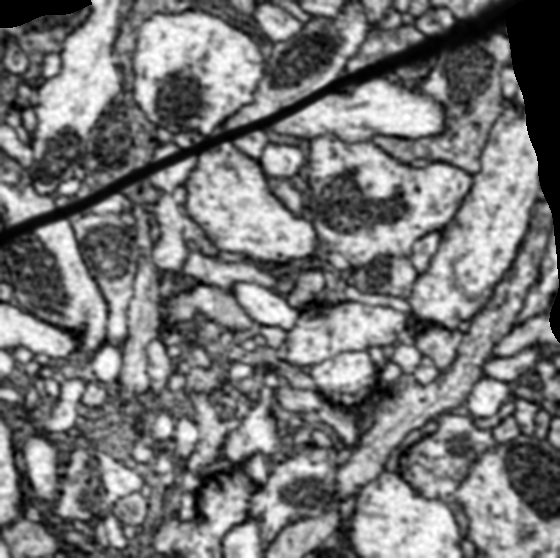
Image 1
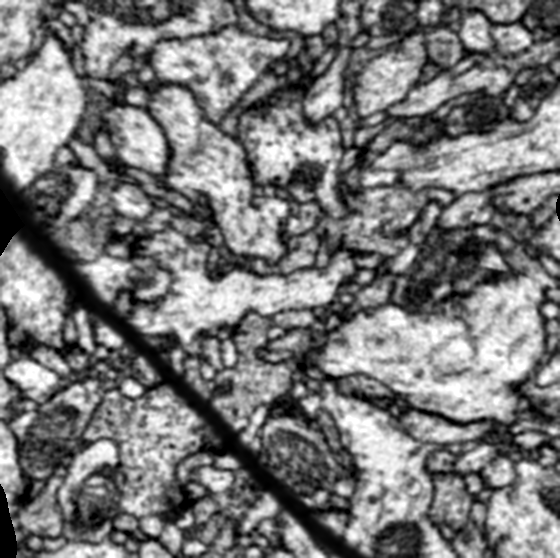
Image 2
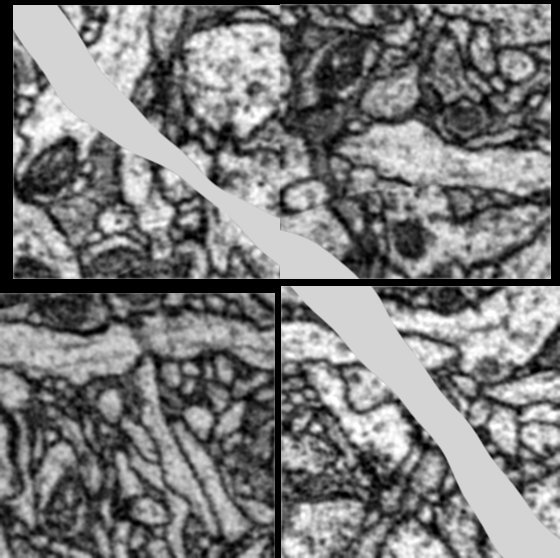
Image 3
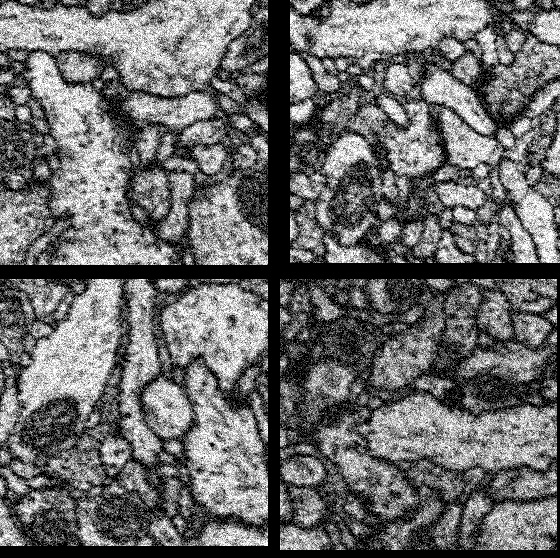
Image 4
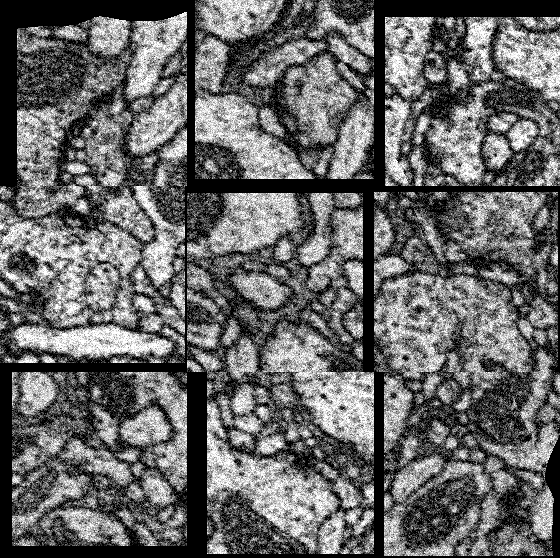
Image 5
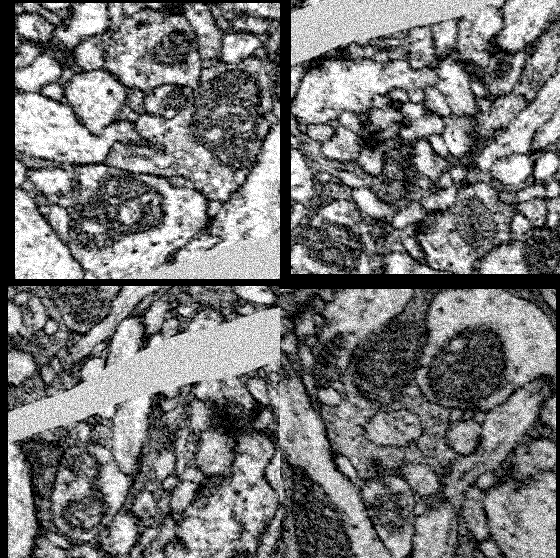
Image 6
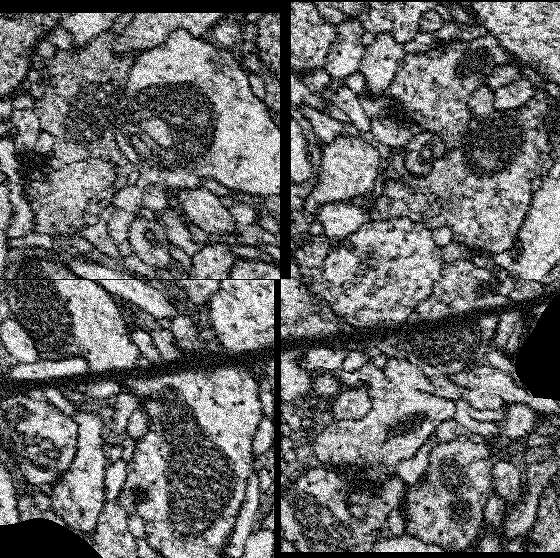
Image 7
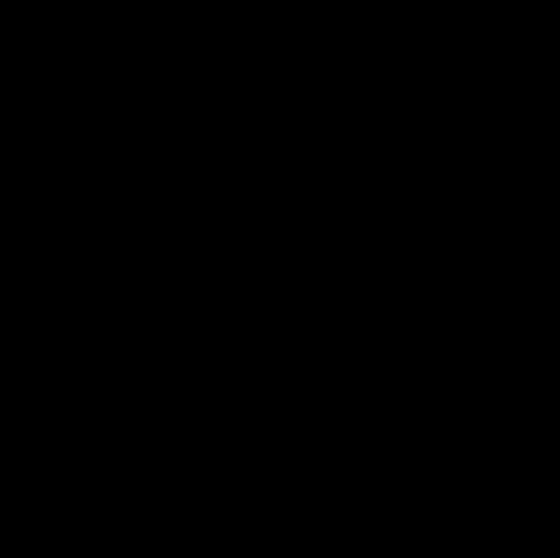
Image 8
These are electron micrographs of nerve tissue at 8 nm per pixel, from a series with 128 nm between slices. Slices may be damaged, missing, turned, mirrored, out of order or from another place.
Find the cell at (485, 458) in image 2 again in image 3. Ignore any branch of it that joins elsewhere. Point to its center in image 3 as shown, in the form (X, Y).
(546, 413)

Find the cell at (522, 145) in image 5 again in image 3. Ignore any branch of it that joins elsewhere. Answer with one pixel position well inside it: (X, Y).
(514, 67)

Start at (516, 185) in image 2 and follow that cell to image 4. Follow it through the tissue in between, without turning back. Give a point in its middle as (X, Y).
(525, 485)

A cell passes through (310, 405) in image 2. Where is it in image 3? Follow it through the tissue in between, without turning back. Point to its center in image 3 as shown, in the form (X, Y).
(300, 422)

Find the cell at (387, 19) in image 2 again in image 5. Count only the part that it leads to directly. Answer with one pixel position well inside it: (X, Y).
(311, 96)

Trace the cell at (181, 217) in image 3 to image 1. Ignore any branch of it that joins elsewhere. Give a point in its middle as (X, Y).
(300, 70)

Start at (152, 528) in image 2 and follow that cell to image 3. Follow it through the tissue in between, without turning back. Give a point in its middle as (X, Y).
(139, 537)

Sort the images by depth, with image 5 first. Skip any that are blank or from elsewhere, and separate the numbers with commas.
5, 7, 6, 1, 3, 4, 2

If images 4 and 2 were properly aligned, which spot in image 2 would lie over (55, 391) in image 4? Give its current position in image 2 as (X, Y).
(19, 133)

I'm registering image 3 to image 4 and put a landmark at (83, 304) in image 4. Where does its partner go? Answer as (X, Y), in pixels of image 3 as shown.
(107, 31)

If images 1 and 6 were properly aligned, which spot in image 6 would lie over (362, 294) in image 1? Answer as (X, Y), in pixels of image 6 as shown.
(377, 41)

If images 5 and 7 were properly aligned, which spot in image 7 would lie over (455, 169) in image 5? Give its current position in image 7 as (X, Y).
(441, 131)

